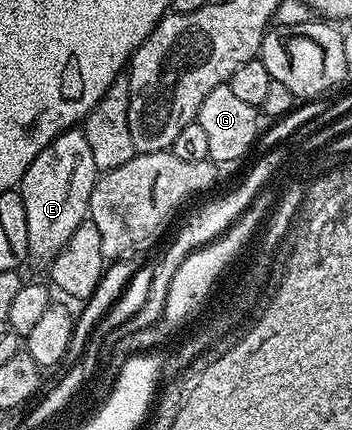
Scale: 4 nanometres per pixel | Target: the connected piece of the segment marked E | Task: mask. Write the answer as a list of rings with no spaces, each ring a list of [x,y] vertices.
[[[79,128],[65,130],[31,162],[31,167],[21,177],[19,189],[26,209],[28,248],[33,260],[52,261],[79,224],[86,221],[91,192],[98,177],[91,147]]]

